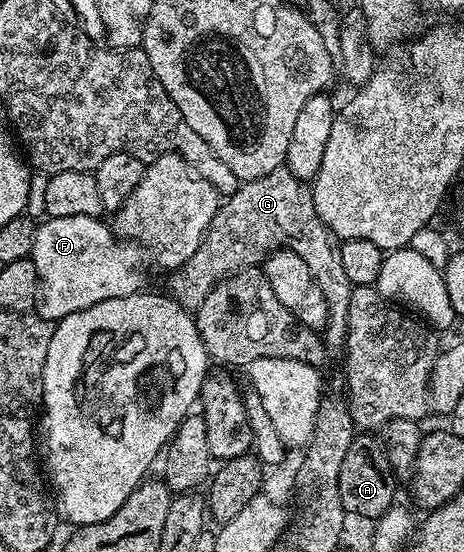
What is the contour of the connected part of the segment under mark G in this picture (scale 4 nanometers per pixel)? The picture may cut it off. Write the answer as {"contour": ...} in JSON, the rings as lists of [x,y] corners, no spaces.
{"contour":[[[286,167],[243,182],[221,204],[198,251],[186,259],[182,268],[171,270],[169,277],[172,278],[166,292],[184,309],[195,311],[219,281],[241,269],[259,266],[273,249],[278,248],[289,249],[306,259],[306,267],[310,267],[310,275],[314,275],[328,304],[328,323],[322,333],[325,354],[329,358],[341,358],[347,348],[348,311],[354,286],[342,267],[340,241],[320,222],[314,211],[311,188]]]}

